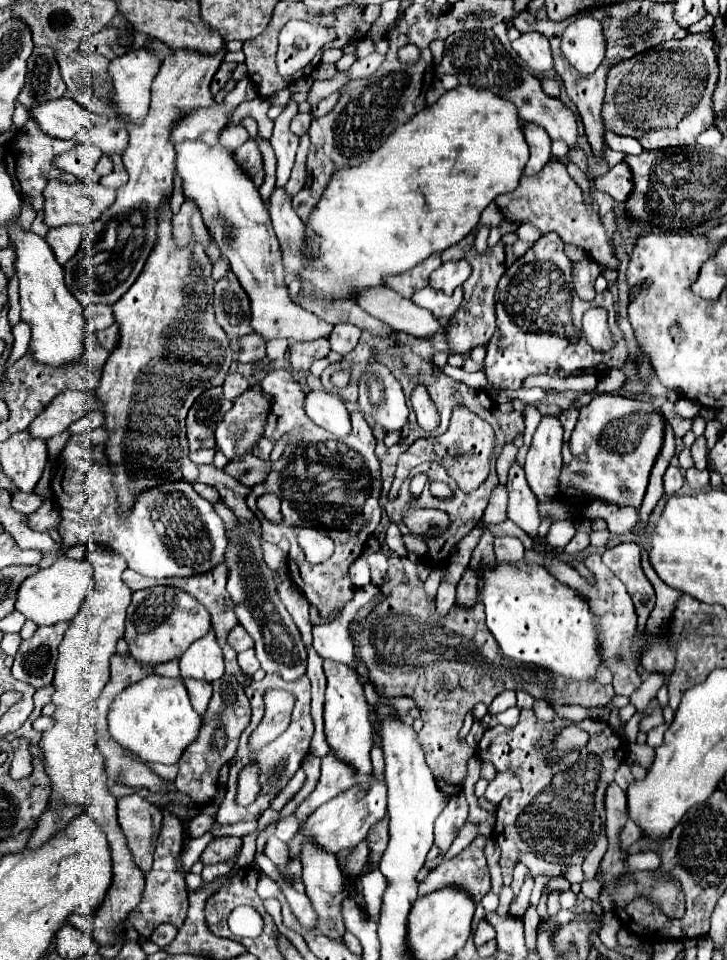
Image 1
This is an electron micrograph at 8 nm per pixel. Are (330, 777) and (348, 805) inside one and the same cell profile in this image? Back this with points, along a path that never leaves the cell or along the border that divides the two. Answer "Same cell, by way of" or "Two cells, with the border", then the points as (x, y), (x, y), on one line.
Two cells, with the border (299, 824), (303, 824), (308, 819), (308, 816), (311, 816), (327, 801), (331, 801), (337, 795), (343, 794), (355, 786)

